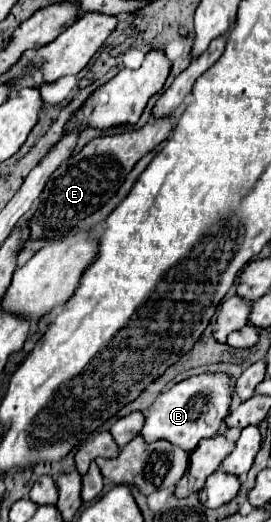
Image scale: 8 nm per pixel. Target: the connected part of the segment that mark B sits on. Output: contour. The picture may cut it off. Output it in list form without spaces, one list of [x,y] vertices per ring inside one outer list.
[[[205,372],[199,376],[191,376],[187,380],[181,380],[179,384],[175,384],[171,390],[167,390],[155,400],[155,404],[147,412],[141,436],[145,438],[145,442],[155,442],[165,438],[169,442],[175,442],[177,446],[183,446],[183,450],[193,452],[199,440],[217,434],[221,422],[229,414],[233,400],[235,400],[235,386],[231,374]]]

